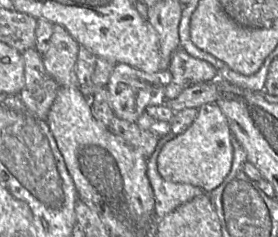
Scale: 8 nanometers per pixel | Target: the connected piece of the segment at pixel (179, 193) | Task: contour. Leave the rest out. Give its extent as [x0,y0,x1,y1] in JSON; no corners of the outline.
[147,133,204,220]

